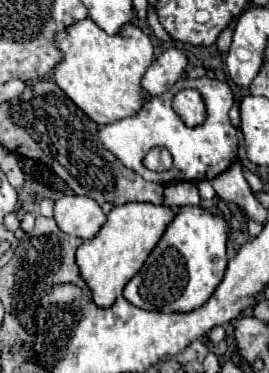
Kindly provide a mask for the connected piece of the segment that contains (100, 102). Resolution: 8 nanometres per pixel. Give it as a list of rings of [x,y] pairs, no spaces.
[[[87,17],[87,19],[75,21],[75,23],[67,25],[65,29],[57,31],[55,33],[55,47],[63,53],[63,59],[53,69],[53,81],[63,89],[63,93],[79,109],[83,109],[91,119],[95,119],[95,123],[107,125],[107,123],[113,123],[113,121],[123,119],[127,115],[135,115],[135,111],[139,111],[139,107],[143,105],[141,77],[153,61],[151,39],[139,27],[127,23],[121,27],[119,33],[109,35]]]

